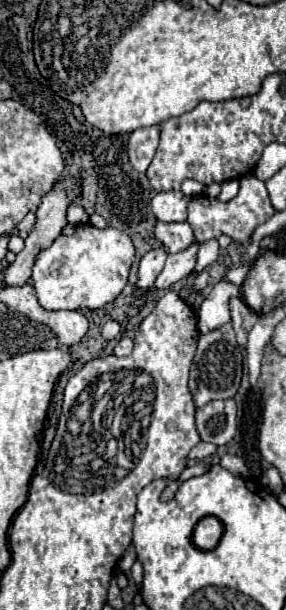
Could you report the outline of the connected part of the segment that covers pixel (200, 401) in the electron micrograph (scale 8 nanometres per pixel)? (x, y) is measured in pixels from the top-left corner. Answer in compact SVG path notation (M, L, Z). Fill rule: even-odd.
M225 323L205 335L199 335L197 351L193 357L189 373L189 391L193 395L195 407L203 407L215 399L229 399L237 393L243 375L243 349L237 345L233 323Z

